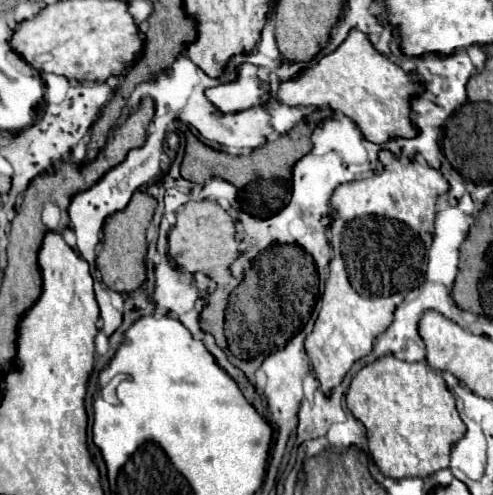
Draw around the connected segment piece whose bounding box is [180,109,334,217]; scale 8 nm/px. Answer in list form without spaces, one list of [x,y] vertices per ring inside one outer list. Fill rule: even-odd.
[[[318,109],[312,115],[308,115],[304,121],[300,121],[288,135],[278,137],[276,141],[266,143],[264,147],[252,151],[250,155],[228,155],[224,151],[216,151],[208,145],[204,145],[200,139],[192,137],[186,143],[186,155],[180,167],[182,177],[190,179],[190,181],[204,181],[210,179],[214,175],[234,183],[238,187],[238,195],[240,195],[240,203],[242,209],[250,215],[266,215],[268,217],[268,201],[270,203],[280,203],[282,199],[286,199],[292,191],[292,167],[296,165],[296,161],[300,161],[300,157],[304,157],[306,153],[312,151],[312,131],[326,119],[330,119],[334,115],[334,111],[330,109]]]

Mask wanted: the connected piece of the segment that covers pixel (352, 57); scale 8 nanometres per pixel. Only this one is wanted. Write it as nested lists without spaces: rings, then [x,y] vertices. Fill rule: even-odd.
[[[352,29],[348,39],[334,53],[322,57],[310,69],[304,69],[300,79],[280,83],[274,99],[282,105],[328,105],[354,119],[368,141],[386,143],[394,137],[418,135],[418,127],[412,121],[410,99],[418,97],[422,91],[422,83],[376,51],[362,31]]]

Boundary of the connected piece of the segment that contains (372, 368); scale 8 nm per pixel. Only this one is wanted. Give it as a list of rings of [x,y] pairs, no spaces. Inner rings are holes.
[[[394,355],[380,357],[354,375],[346,395],[346,405],[354,413],[354,417],[364,423],[368,431],[368,451],[372,455],[372,461],[382,475],[392,479],[424,479],[438,469],[448,467],[452,445],[466,433],[466,425],[456,409],[456,399],[448,391],[442,375],[432,371],[428,363],[406,363],[396,359]]]

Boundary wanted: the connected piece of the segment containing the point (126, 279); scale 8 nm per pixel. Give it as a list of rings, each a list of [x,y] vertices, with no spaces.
[[[136,191],[130,205],[118,213],[114,213],[104,225],[104,247],[96,257],[98,271],[108,289],[118,293],[132,293],[142,287],[146,281],[146,229],[152,221],[156,209],[156,199],[146,191]]]

